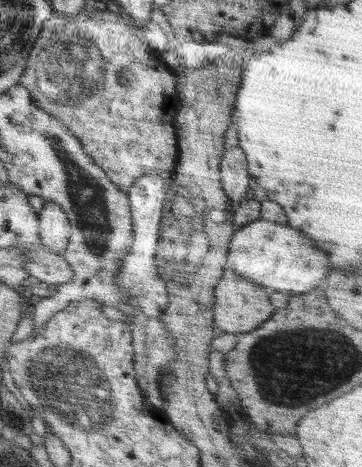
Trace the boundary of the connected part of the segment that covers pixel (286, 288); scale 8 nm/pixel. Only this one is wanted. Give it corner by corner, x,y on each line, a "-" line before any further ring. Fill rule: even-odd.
263,218
234,232
225,267
233,269
239,276
249,277
259,285
273,287
269,299
277,309
286,308
291,295
313,290
331,271
327,253
314,247
305,232
289,224
278,224

